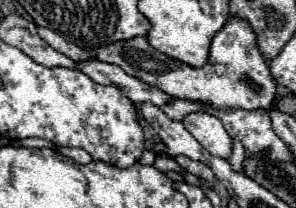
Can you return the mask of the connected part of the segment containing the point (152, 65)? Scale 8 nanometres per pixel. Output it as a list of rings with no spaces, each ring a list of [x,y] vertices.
[[[231,16],[227,24],[215,34],[211,44],[211,56],[203,68],[189,68],[187,64],[157,52],[155,48],[151,48],[145,36],[107,44],[97,50],[95,58],[101,62],[121,66],[127,74],[167,92],[169,96],[185,98],[185,100],[203,100],[203,104],[211,104],[213,108],[269,110],[275,102],[275,82],[271,78],[265,58],[259,52],[257,36],[251,24],[237,16]]]

